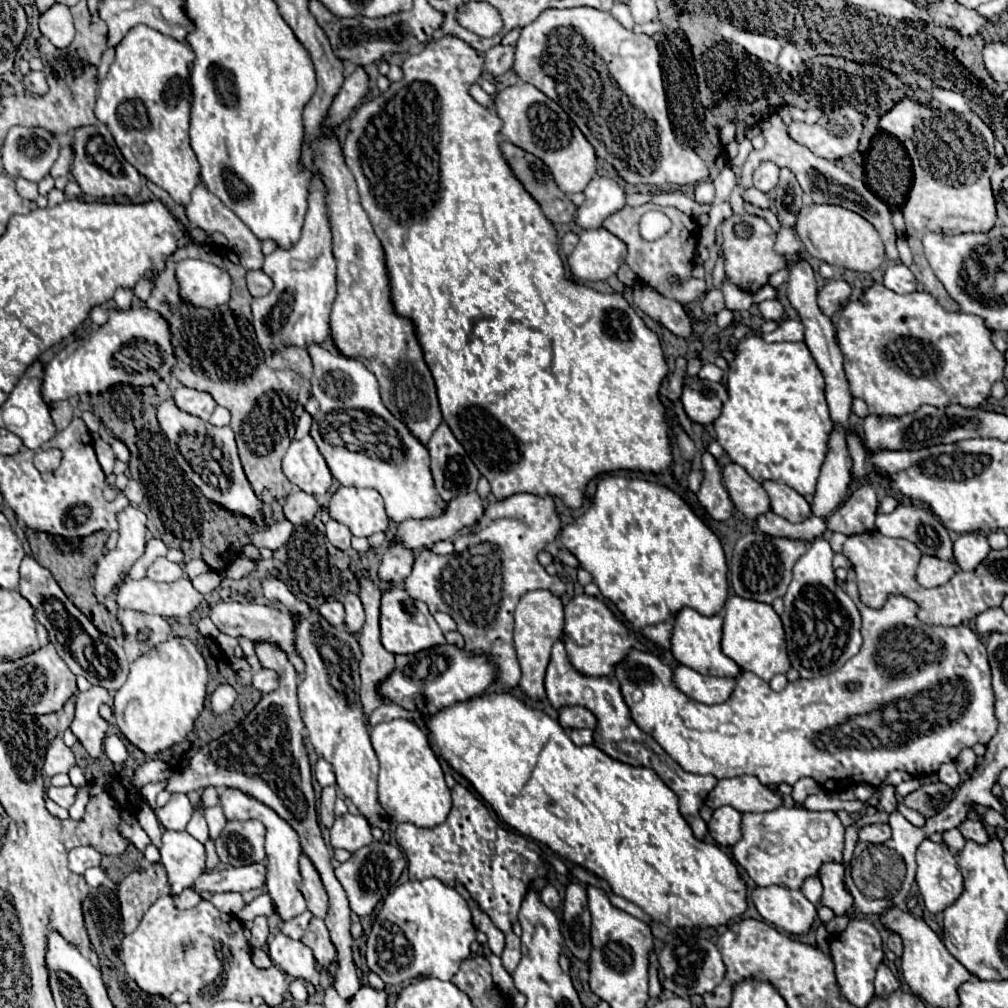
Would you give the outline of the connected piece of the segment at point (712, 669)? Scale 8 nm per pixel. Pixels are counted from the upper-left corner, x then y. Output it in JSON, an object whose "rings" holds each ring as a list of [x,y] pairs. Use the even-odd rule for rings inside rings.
{"rings":[[[689,607],[681,609],[677,613],[677,621],[675,621],[673,637],[671,637],[671,643],[673,643],[671,653],[673,653],[673,657],[681,665],[687,665],[687,667],[695,669],[701,675],[737,677],[741,673],[741,667],[721,651],[721,625],[723,625],[721,615],[703,617],[703,615],[699,615],[697,611],[693,611]]]}

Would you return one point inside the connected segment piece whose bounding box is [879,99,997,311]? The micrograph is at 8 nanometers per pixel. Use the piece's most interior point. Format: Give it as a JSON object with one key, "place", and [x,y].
{"place":[952,153]}

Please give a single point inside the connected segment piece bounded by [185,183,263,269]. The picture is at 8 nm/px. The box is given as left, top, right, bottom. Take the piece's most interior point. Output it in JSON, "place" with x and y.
{"place":[206,211]}

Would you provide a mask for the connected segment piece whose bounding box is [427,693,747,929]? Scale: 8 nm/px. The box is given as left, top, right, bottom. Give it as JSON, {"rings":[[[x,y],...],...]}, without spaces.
{"rings":[[[493,693],[493,695],[485,695],[479,699],[465,701],[465,703],[455,703],[447,709],[441,709],[437,715],[433,715],[433,719],[427,721],[427,727],[429,727],[429,739],[431,739],[435,753],[439,757],[443,757],[455,771],[459,771],[463,777],[467,777],[471,781],[471,785],[477,789],[477,793],[495,809],[500,821],[511,825],[521,835],[533,837],[535,841],[547,845],[551,851],[559,853],[561,857],[593,871],[597,877],[605,879],[611,885],[615,895],[621,895],[627,901],[639,905],[647,915],[653,917],[653,921],[663,923],[667,927],[701,927],[701,929],[707,929],[707,927],[725,925],[727,921],[745,913],[745,909],[747,909],[747,885],[739,877],[737,865],[717,845],[707,845],[705,841],[695,839],[691,827],[687,825],[687,821],[679,813],[677,795],[657,777],[657,773],[653,769],[633,767],[633,765],[621,763],[621,761],[609,757],[607,753],[603,753],[601,749],[597,749],[595,745],[577,747],[569,739],[565,729],[555,719],[551,719],[543,711],[529,709],[523,701],[519,701],[517,697],[513,697],[509,693]]]}

